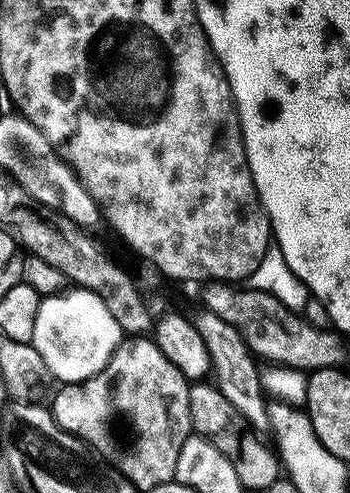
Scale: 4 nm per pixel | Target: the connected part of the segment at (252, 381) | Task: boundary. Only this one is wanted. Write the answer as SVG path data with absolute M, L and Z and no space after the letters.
M203 309L200 312L199 319L196 318L194 324L201 333L201 341L205 341L205 349L209 349L214 374L219 377L217 386L220 393L230 401L233 409L237 409L237 413L241 413L241 417L245 417L245 421L251 424L256 432L263 433L263 430L266 432L269 427L268 400L265 398L260 368L255 368L256 356L252 355L241 333L237 333L233 325L221 321L221 317L217 317L209 310Z

